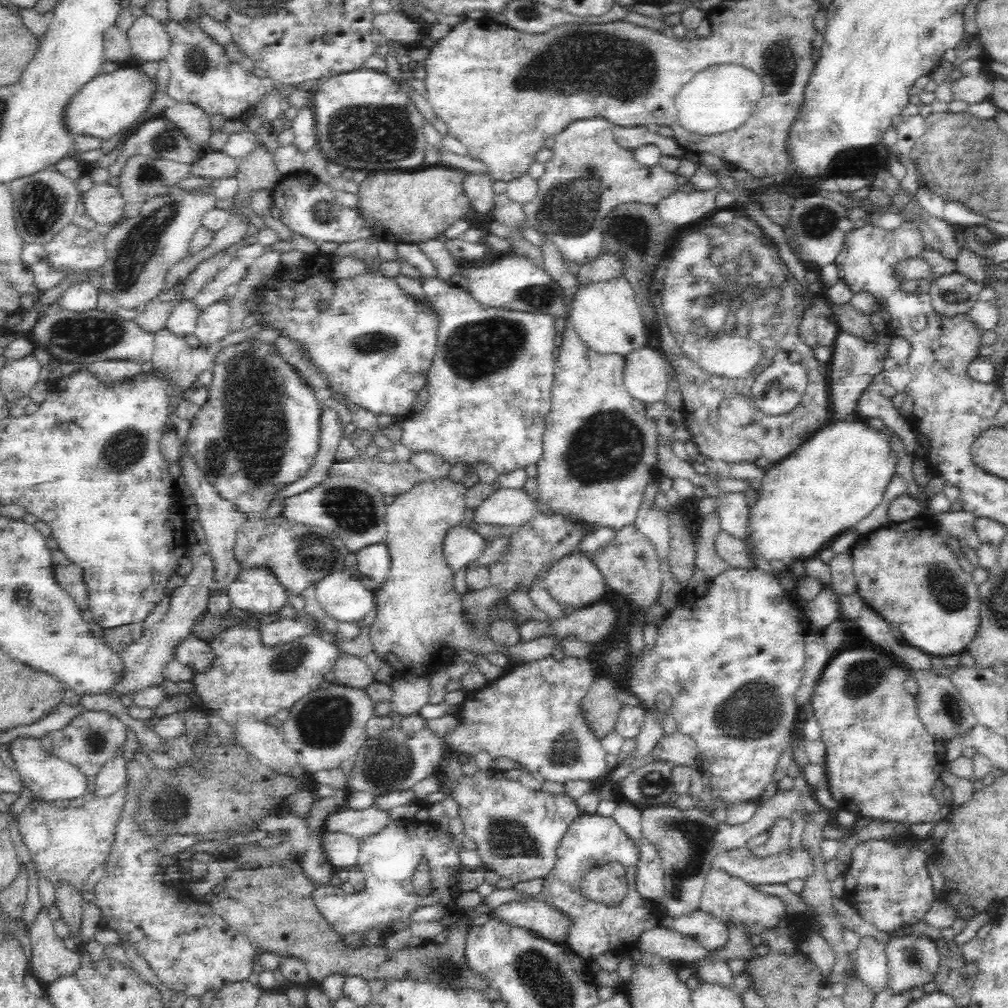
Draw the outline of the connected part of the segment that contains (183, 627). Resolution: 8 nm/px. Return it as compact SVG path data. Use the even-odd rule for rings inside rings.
M205 552L198 563L193 566L192 572L182 579L183 583L171 593L166 614L159 621L148 624L136 642L127 644L119 651L120 674L118 674L114 684L105 690L109 696L120 700L120 698L132 696L140 690L159 686L165 681L164 668L172 660L176 660L176 650L188 636L193 634L192 626L207 607L208 585L212 580L212 571L212 561Z

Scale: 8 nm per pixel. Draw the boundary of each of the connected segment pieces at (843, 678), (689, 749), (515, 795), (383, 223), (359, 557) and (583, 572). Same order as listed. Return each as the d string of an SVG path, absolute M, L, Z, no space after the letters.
M852 649L844 652L835 653L826 666L826 670L822 674L818 685L814 689L811 696L812 706L815 710L815 717L822 727L822 741L826 747L826 763L828 763L828 772L826 776L830 779L830 792L833 798L839 803L840 809L846 809L852 811L858 817L869 817L871 819L882 819L902 822L905 825L931 822L935 824L940 821L938 816L939 805L936 798L932 796L932 786L934 781L939 778L940 772L942 772L945 765L945 745L937 740L934 740L928 731L921 723L919 716L917 715L917 708L915 705L914 695L908 692L908 688L904 685L904 680L908 678L908 672L899 663L893 660L888 660L886 656L882 655L875 649Z
M675 731L672 734L664 734L656 748L652 750L652 755L656 755L658 760L670 761L674 765L698 764L697 744L694 737L688 733Z
M500 769L479 770L470 777L462 774L449 777L445 774L437 776L440 788L458 807L458 818L462 821L462 830L465 839L476 843L476 852L481 858L483 866L492 870L500 877L506 877L512 882L520 880L544 879L556 860L558 847L570 825L580 816L577 800L562 792L546 792L546 790L531 790L517 780L508 780Z
M442 164L424 168L420 172L367 172L367 177L359 183L356 191L358 204L355 209L371 228L372 234L382 240L397 243L434 240L440 234L445 234L456 217L464 215L474 221L463 187L467 176L465 170Z
M383 542L368 544L356 551L357 573L367 576L380 585L384 582L389 569L388 548Z
M575 552L552 564L542 582L562 609L582 609L600 602L608 588L587 554Z

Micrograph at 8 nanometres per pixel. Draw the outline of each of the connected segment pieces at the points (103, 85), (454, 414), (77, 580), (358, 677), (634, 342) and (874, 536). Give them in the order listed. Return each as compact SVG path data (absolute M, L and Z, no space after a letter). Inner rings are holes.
M138 66L119 67L114 72L102 72L85 82L74 95L66 101L61 112L61 122L68 135L91 136L98 140L108 140L110 136L126 128L143 112L149 101L153 82Z
M438 277L432 279L425 278L421 281L425 292L425 299L431 304L430 308L435 314L436 319L436 346L431 362L431 367L427 373L426 387L429 397L424 404L424 410L406 416L403 426L403 438L401 443L411 451L436 451L446 458L451 465L456 462L474 464L476 460L486 460L499 475L525 468L530 464L536 464L542 452L542 432L544 432L544 420L551 410L551 384L553 379L553 360L554 360L554 318L550 314L541 312L516 312L502 310L500 308L484 308L480 306L469 294L466 289L462 289L458 284L452 284L449 280L442 280Z
M58 550L49 552L52 563L54 580L58 586L72 597L80 610L88 609L88 591L84 584L80 567L72 564L70 560Z
M342 654L334 663L332 670L336 675L334 682L338 684L367 687L376 681L362 658L352 654Z
M622 274L604 280L579 281L570 312L576 331L592 350L625 355L646 344L646 326L640 316L634 287Z
M921 515L907 521L889 522L886 526L862 536L850 553L854 563L857 592L861 598L895 626L905 644L916 646L929 655L944 657L962 653L974 640L981 624L982 600L972 573L964 571L955 553L942 542L940 536L935 535L934 528L936 525L932 518Z

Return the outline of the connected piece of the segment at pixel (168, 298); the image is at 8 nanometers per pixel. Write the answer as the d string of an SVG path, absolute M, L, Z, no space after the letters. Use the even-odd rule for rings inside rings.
M178 284L172 290L168 290L166 294L154 297L146 305L143 305L143 309L137 311L135 318L133 318L134 324L153 335L164 329L172 309L180 302L178 298L178 287L180 285Z

